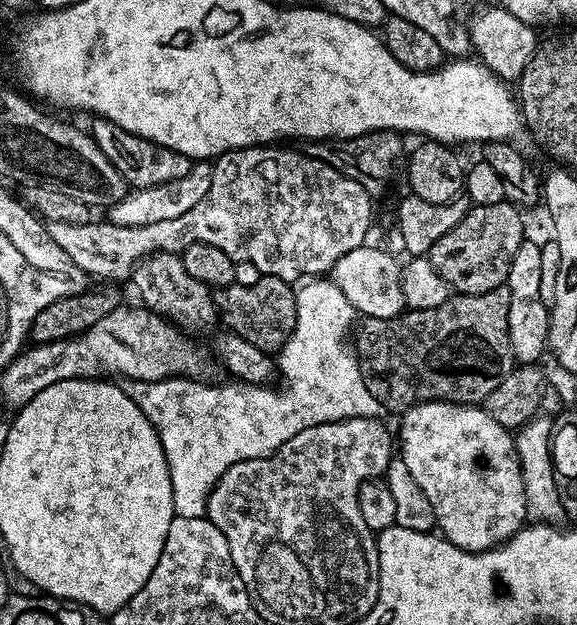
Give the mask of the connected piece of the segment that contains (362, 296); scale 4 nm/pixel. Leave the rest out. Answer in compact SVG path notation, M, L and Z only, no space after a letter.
M356 247L335 261L331 282L347 297L349 304L362 316L371 318L395 318L406 310L405 290L401 284L403 267L389 251L381 247Z

